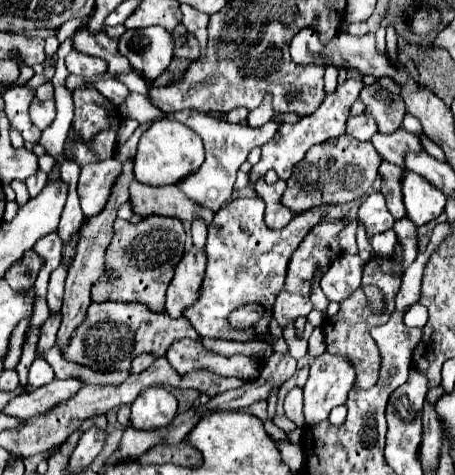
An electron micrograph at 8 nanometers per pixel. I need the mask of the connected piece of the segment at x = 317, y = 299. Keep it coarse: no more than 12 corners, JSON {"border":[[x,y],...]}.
{"border":[[318,271],[312,283],[314,309],[326,315],[328,297],[320,289],[322,273]]}

